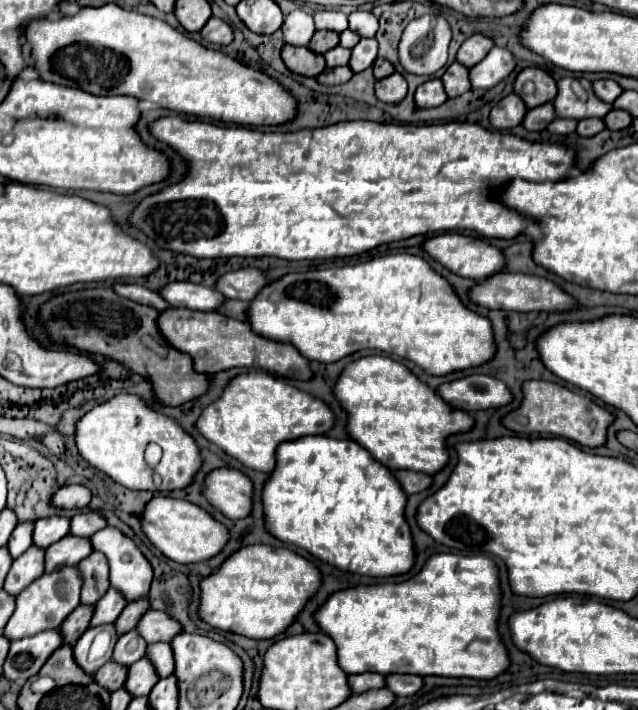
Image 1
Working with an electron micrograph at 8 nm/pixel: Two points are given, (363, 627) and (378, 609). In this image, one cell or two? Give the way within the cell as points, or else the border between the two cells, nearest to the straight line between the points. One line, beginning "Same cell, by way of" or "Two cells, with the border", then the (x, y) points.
Same cell, by way of (366, 629), (371, 615)

